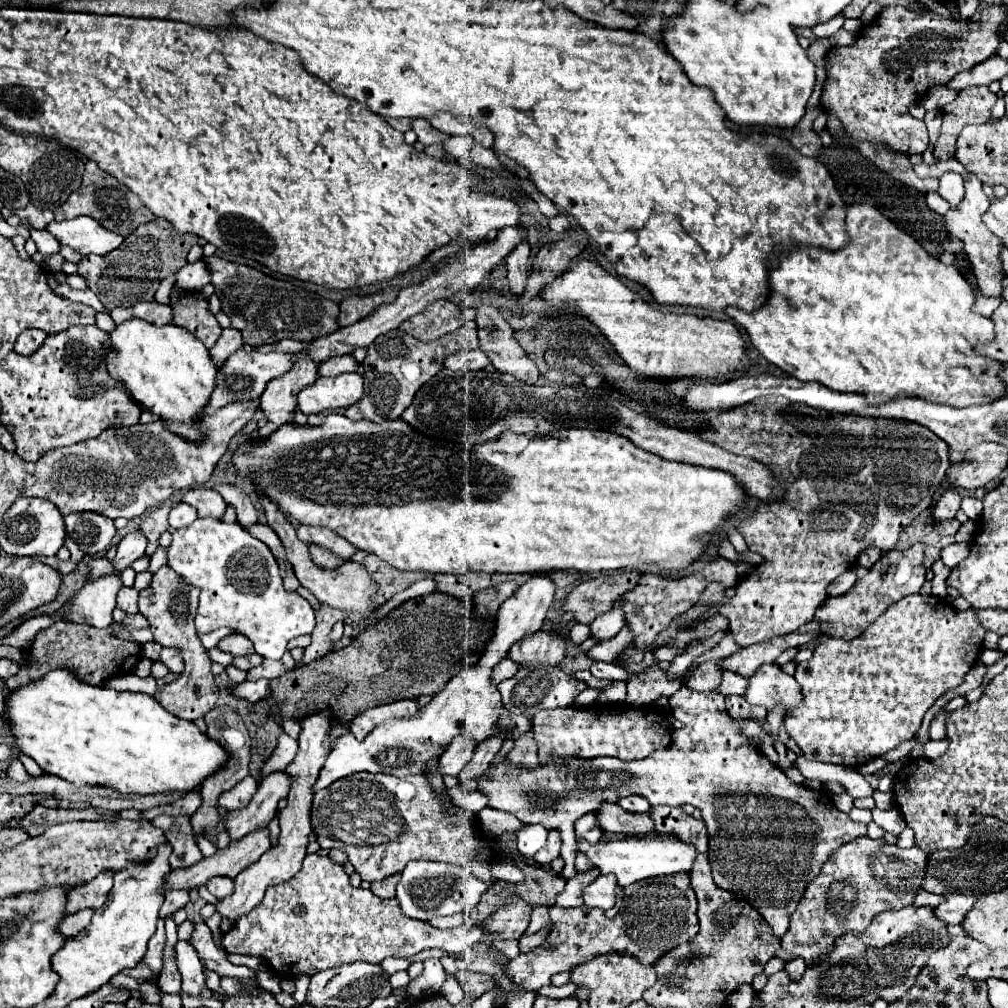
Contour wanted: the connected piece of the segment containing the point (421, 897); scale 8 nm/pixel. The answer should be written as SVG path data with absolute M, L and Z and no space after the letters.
M411 861L401 871L401 881L397 885L397 899L401 903L401 911L407 917L429 921L439 915L471 911L479 903L485 889L487 887L463 867L449 865L449 863L433 863L433 861Z

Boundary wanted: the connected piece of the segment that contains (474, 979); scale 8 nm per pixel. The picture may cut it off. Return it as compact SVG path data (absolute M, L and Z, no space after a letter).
M461 971L459 981L467 993L473 993L475 997L483 995L491 987L495 987L495 977L487 973L477 973L477 971Z

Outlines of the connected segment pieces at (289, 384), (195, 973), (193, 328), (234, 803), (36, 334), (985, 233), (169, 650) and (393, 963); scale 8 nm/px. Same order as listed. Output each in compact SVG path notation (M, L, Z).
M297 351L289 353L293 357L291 371L287 375L281 375L279 379L271 379L267 383L267 389L261 395L261 409L265 411L269 425L261 427L253 437L267 437L275 429L279 429L283 423L293 421L293 411L297 409L297 401L293 399L305 385L313 383L317 379L317 367L315 359L311 359L309 353Z
M179 941L175 945L175 961L182 976L183 993L191 996L199 995L206 986L206 978L197 951L187 941Z
M173 289L169 295L169 305L175 325L189 329L207 349L215 347L223 327L217 325L217 319L209 309L209 301L203 297L201 289L187 291L187 295L179 295L179 291Z
M247 775L233 789L229 789L229 791L225 791L225 793L219 795L219 807L225 807L229 811L231 809L243 809L243 807L247 807L247 803L255 795L257 787L259 787L257 781L251 775Z
M27 329L19 335L19 339L15 341L15 351L19 351L21 355L31 355L35 353L41 343L45 341L47 333L45 331L39 331L39 329Z
M967 171L963 175L965 181L965 197L961 199L961 203L955 209L949 209L949 221L947 221L947 229L951 235L959 237L963 241L963 249L971 261L973 273L977 277L977 287L981 291L981 295L985 297L1001 297L1001 281L1003 281L1003 273L1001 273L1001 259L999 259L999 249L1001 249L1001 241L985 227L983 223L983 215L989 207L989 199L983 193L983 183L981 179Z
M165 647L159 657L169 667L171 673L181 673L183 671L183 657L179 655L179 651L175 651L175 647Z
M389 957L389 959L385 959L385 961L381 963L381 967L383 967L383 971L385 971L387 975L393 975L393 973L397 973L397 971L403 971L403 969L407 969L409 965L411 965L409 959L399 959L399 957Z

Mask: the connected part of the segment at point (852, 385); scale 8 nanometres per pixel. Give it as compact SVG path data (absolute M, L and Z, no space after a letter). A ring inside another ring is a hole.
M859 203L859 205L847 205L845 207L847 219L845 219L845 231L847 231L847 245L841 247L839 251L831 251L825 247L793 247L791 251L775 251L777 265L769 265L769 297L759 307L759 311L747 313L739 307L727 307L725 313L739 323L749 339L751 345L773 365L781 367L787 375L799 379L799 381L817 381L823 383L825 387L831 387L835 391L855 391L855 393L865 393L869 405L881 405L887 403L893 397L923 397L933 403L945 403L951 407L969 407L969 405L981 405L989 403L993 399L999 399L1005 395L1005 383L999 383L997 373L1001 369L1001 363L995 359L987 359L975 353L975 345L979 341L991 341L995 337L993 323L991 319L979 317L971 311L971 305L975 303L975 293L971 285L963 279L963 275L957 271L955 265L945 265L939 259L931 257L913 237L909 237L905 231L901 231L895 223L891 223L881 211L871 205L871 203Z

